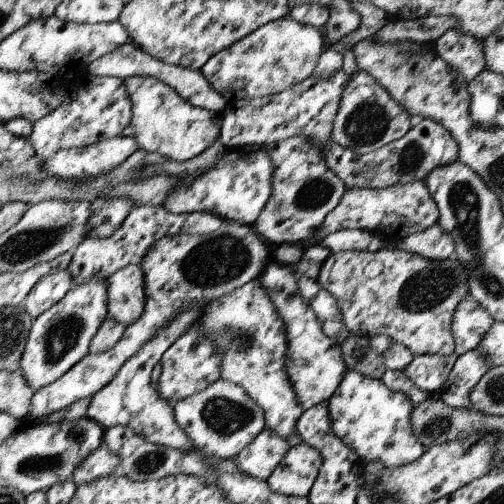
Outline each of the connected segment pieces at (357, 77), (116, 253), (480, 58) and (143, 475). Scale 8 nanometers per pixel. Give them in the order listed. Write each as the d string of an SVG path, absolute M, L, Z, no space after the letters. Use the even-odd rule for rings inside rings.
M359 69L349 76L344 87L338 112L333 120L332 141L348 150L355 148L360 154L370 153L402 138L411 129L410 118L411 114L383 86L368 72Z
M150 205L133 206L126 220L111 237L85 238L75 248L72 260L66 270L76 285L83 285L95 277L106 279L129 264L136 263L140 266L146 251L163 236L175 234L207 235L219 229L222 223L221 217L204 211L171 213L162 205L155 207Z
M450 29L434 41L435 50L458 74L470 82L487 66L483 44L458 29Z
M116 425L105 429L103 443L110 452L120 458L120 464L114 469L113 473L128 477L133 481L160 480L172 475L195 476L202 480L206 486L211 486L217 481L217 474L207 467L202 455L183 453L178 449L155 445L136 434L129 427Z

